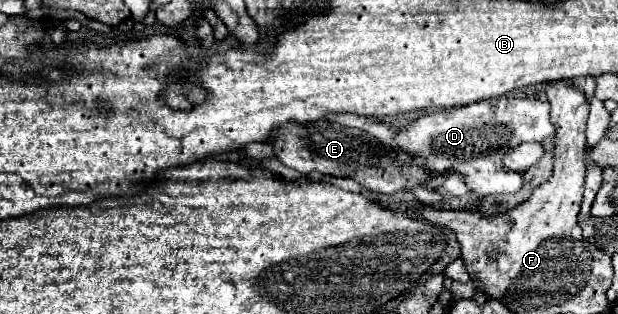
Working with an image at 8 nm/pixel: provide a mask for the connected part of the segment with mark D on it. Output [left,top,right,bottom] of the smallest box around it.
[395,98,555,198]

